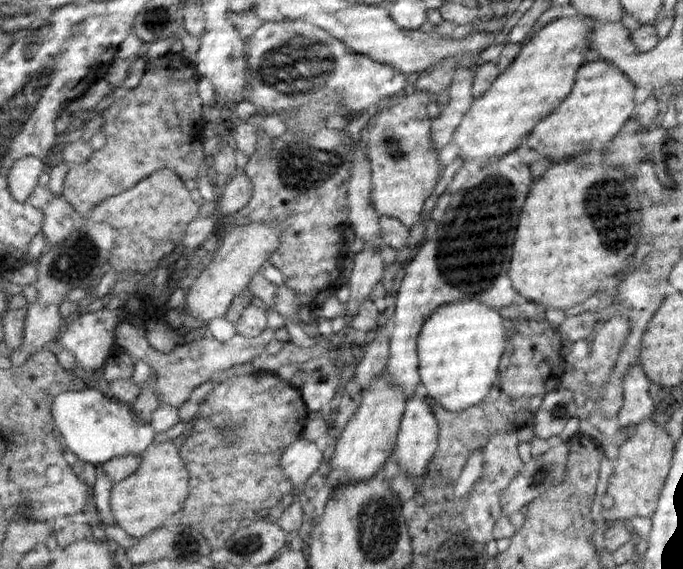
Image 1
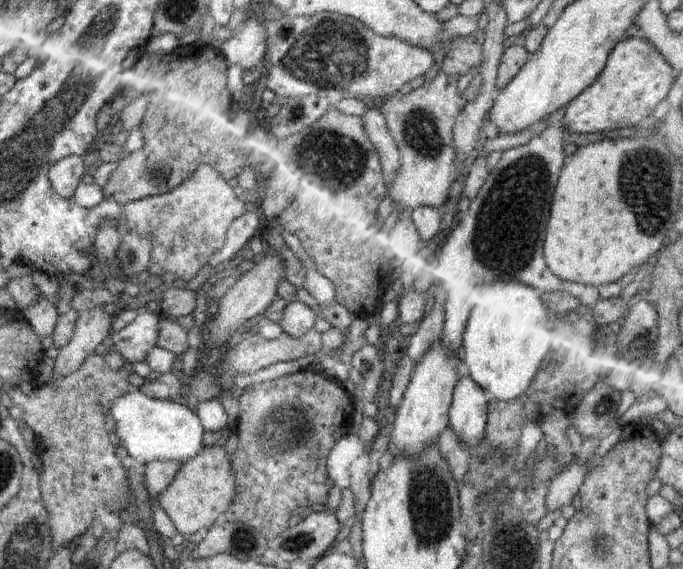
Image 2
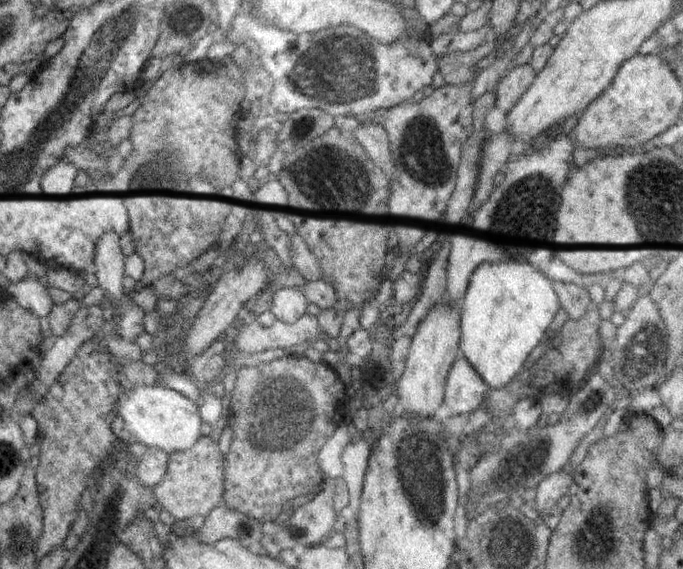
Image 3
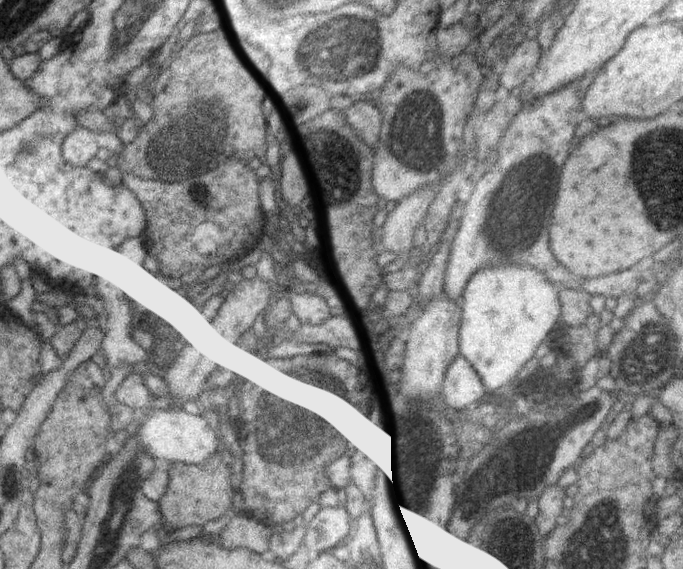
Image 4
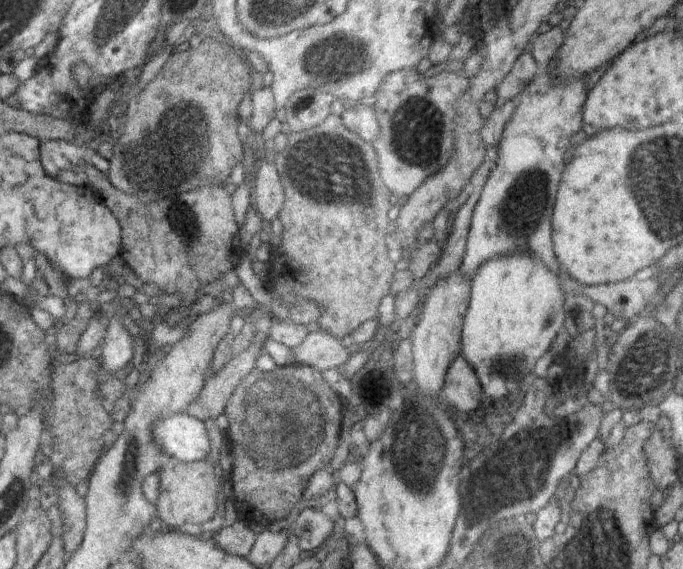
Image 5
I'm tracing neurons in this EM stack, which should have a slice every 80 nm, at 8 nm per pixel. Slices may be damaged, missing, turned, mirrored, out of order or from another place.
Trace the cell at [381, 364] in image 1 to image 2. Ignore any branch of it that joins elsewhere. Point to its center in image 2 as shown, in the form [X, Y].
[423, 340]

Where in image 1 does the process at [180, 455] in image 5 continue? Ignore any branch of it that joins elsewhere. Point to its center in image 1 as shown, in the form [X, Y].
[88, 425]

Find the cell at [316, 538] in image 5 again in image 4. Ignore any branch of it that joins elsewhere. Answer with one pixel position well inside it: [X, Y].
[330, 527]

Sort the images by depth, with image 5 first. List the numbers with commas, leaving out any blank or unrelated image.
5, 4, 3, 2, 1

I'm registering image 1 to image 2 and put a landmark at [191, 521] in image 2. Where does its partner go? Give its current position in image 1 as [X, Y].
[139, 523]

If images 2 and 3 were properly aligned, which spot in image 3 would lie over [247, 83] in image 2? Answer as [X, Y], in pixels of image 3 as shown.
[252, 100]

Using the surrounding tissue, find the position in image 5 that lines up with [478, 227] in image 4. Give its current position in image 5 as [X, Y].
[485, 226]

